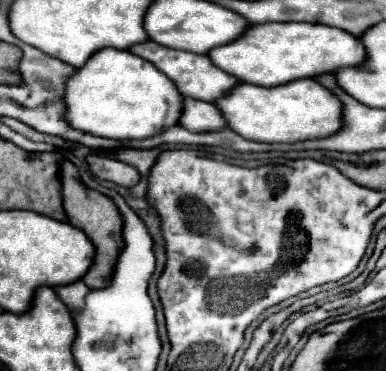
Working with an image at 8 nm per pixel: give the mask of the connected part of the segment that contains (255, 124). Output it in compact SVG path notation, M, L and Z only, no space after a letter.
M297 80L297 84L281 84L281 88L257 88L241 82L233 88L233 96L217 100L217 108L233 132L257 142L325 138L341 128L341 102L315 80Z

